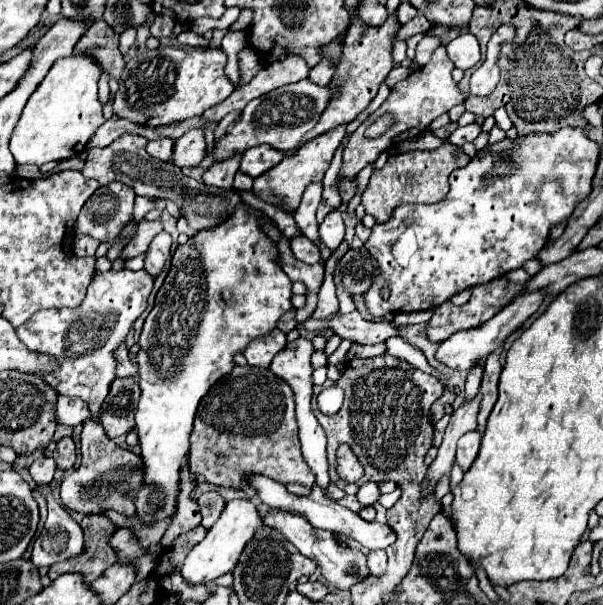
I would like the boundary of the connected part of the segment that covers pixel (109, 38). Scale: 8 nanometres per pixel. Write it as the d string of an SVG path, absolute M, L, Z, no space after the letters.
M103 19L95 21L79 39L75 53L79 51L91 53L91 57L103 67L103 71L109 71L115 81L119 81L119 77L123 75L125 61L119 51L119 35Z

